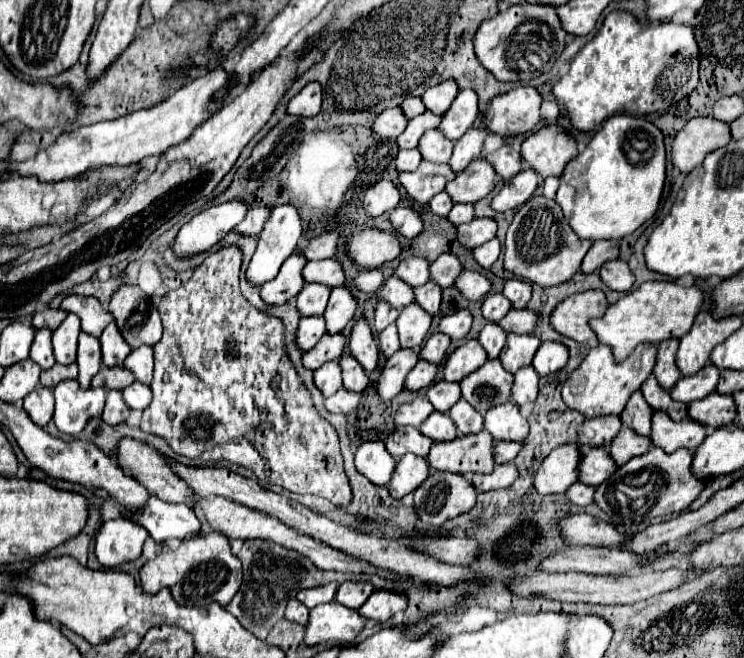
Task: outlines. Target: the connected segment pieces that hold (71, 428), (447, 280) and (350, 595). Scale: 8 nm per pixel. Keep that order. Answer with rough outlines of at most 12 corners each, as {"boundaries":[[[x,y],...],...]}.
{"boundaries":[[[54,388],[54,424],[80,434],[104,410],[104,388]],[[446,252],[430,266],[430,280],[440,288],[454,284],[460,260]],[[344,582],[336,600],[358,610],[374,588],[370,582]]]}

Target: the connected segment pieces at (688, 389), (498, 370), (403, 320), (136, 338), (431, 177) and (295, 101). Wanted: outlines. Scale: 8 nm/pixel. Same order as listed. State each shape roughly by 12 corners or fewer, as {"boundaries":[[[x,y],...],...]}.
{"boundaries":[[[706,364],[698,374],[680,378],[670,398],[682,404],[714,392],[718,368]],[[488,360],[460,382],[480,414],[510,400],[514,376]],[[414,302],[396,320],[400,348],[418,350],[432,316]],[[122,284],[110,314],[132,350],[162,338],[160,314],[138,286]],[[420,162],[398,176],[406,194],[426,204],[456,174],[448,164]],[[310,82],[288,106],[288,116],[312,118],[322,106],[322,86]]]}

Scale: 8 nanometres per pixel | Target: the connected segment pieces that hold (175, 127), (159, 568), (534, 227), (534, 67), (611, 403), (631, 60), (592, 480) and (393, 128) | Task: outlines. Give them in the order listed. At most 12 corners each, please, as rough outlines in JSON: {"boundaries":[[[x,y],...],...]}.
{"boundaries":[[[220,66],[152,108],[62,132],[6,172],[40,182],[128,166],[184,142],[218,106]],[[220,532],[184,538],[140,570],[146,594],[228,606],[242,564]],[[554,200],[516,210],[504,268],[558,286],[580,270],[580,240]],[[522,2],[482,22],[478,62],[502,82],[552,70],[556,8]],[[598,344],[562,386],[586,418],[620,414],[652,374],[656,344],[622,364]],[[606,16],[552,94],[574,130],[698,84],[694,28]],[[590,448],[578,482],[600,486],[616,470],[606,448]],[[402,110],[378,114],[372,130],[382,138],[398,138],[408,120]]]}

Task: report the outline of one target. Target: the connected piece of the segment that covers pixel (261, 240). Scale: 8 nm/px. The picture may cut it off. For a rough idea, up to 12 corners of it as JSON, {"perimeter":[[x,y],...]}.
{"perimeter":[[276,206],[246,268],[250,286],[272,280],[294,254],[302,222]]}

